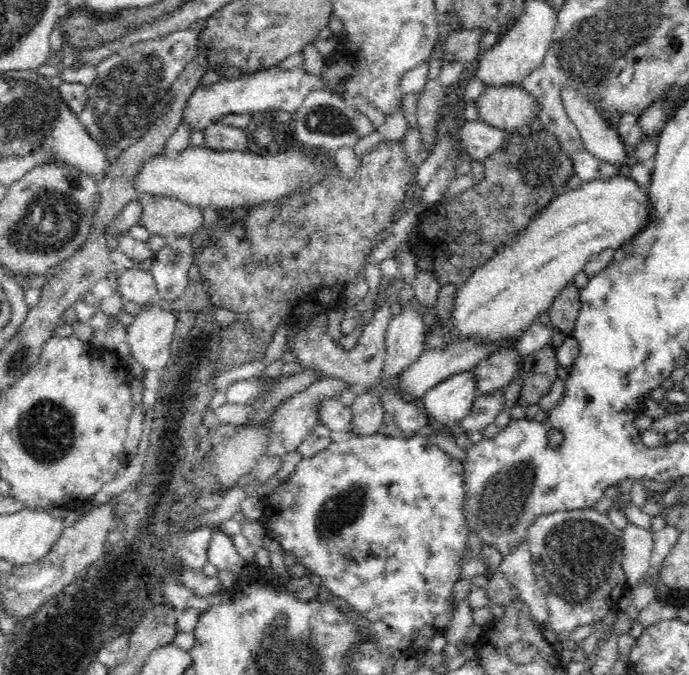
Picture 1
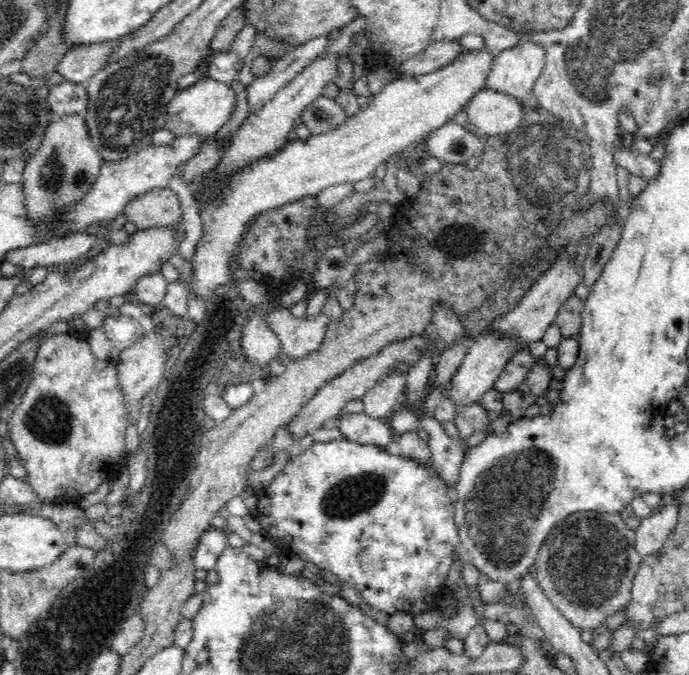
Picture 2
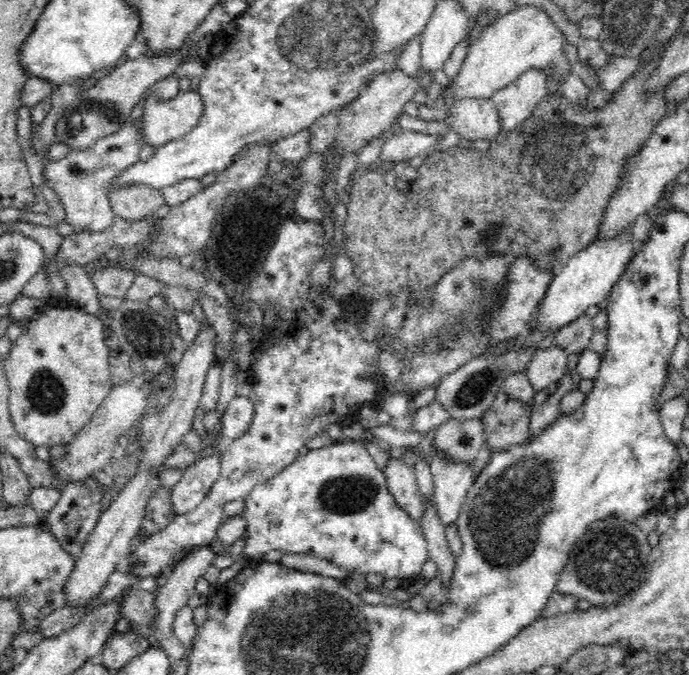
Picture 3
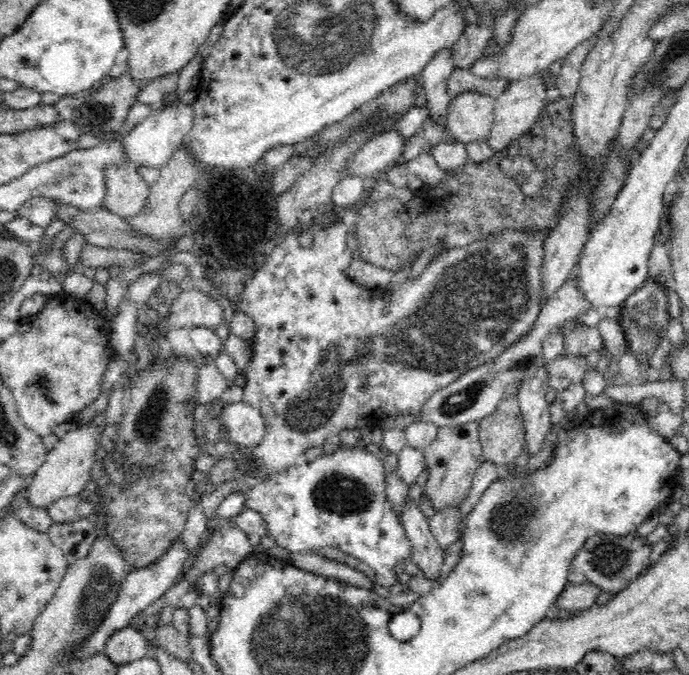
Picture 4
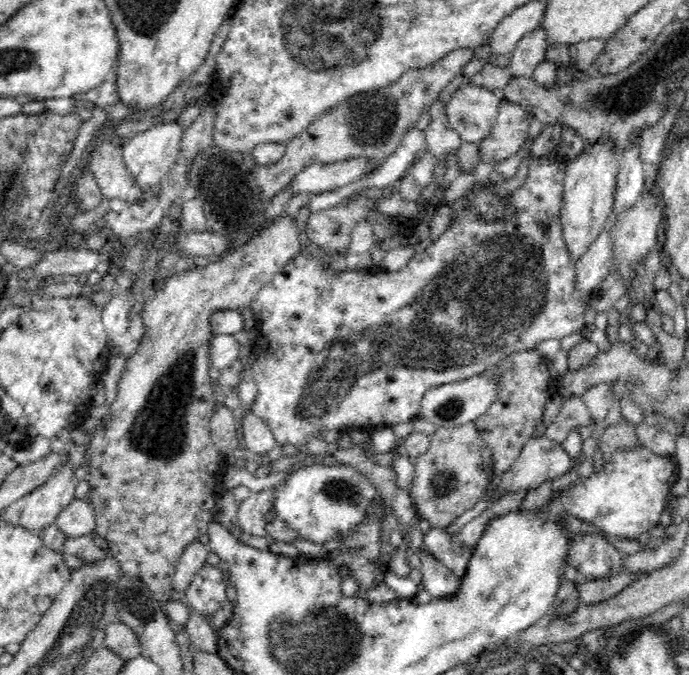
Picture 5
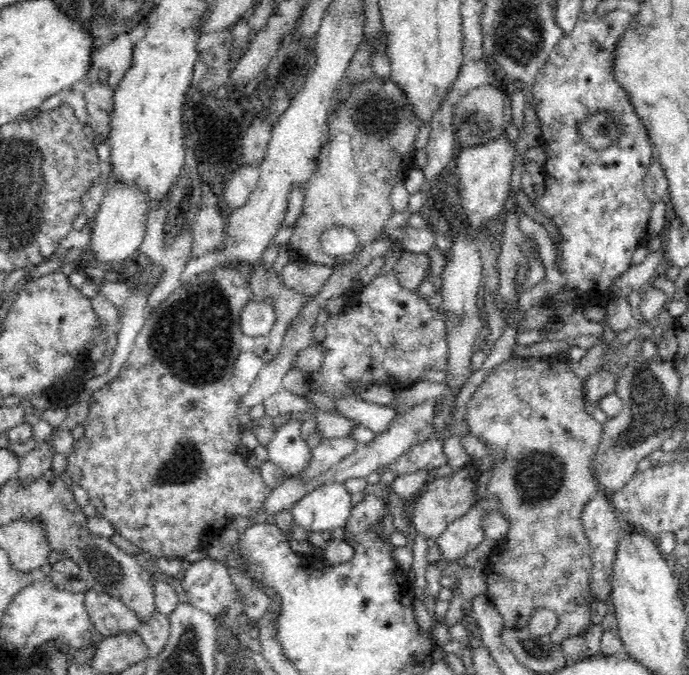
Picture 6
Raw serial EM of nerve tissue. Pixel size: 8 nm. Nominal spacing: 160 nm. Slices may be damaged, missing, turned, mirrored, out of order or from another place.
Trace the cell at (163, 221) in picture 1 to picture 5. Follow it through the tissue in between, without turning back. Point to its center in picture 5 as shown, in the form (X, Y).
(107, 163)

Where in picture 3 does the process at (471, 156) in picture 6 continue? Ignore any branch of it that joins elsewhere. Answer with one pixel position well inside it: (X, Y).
(515, 104)

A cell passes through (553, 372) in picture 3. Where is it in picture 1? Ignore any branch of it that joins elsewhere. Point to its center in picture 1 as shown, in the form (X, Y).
(495, 372)

